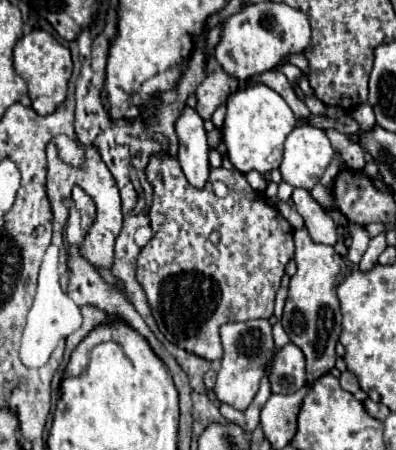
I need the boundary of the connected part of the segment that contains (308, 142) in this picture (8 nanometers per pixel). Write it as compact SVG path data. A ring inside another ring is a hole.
M314 125L296 127L284 143L282 181L310 191L322 179L332 155L334 149L322 129Z

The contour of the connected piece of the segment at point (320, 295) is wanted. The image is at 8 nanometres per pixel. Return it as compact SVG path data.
M308 229L296 231L294 243L296 243L296 257L294 257L296 273L290 277L288 297L280 323L290 341L304 351L308 383L314 383L318 377L326 375L336 361L334 345L340 337L340 321L342 321L336 287L340 283L346 265L344 259L334 251L334 247L312 241Z

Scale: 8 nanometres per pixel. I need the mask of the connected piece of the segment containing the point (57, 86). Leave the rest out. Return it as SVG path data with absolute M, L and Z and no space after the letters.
M36 29L24 35L14 47L14 69L26 81L28 95L32 99L32 109L40 115L54 113L66 99L68 79L72 75L70 49L60 45L48 31Z

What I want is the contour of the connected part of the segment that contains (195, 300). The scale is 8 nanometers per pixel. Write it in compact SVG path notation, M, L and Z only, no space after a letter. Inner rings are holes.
M160 151L150 157L146 165L148 183L154 189L154 201L150 207L150 227L154 231L152 239L146 247L142 247L138 257L138 283L142 285L152 315L166 335L168 341L174 345L206 359L216 361L222 359L222 343L218 329L230 321L248 321L248 319L270 319L274 311L274 297L284 277L284 267L294 257L294 243L292 243L292 225L280 217L280 211L266 203L256 191L248 185L246 175L238 169L214 169L210 167L208 185L204 189L192 189L188 185L180 163L176 157ZM214 181L224 181L228 187L228 195L224 199L216 197L212 191ZM218 231L220 241L218 245L210 243L210 233Z

